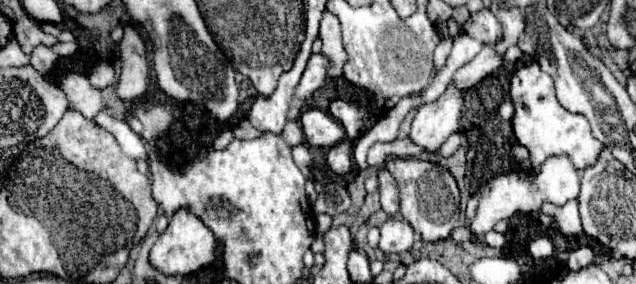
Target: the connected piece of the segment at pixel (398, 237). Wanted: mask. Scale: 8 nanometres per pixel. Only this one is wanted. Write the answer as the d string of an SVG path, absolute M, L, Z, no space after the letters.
M388 218L380 228L380 250L386 254L402 254L414 244L414 230L406 220Z

